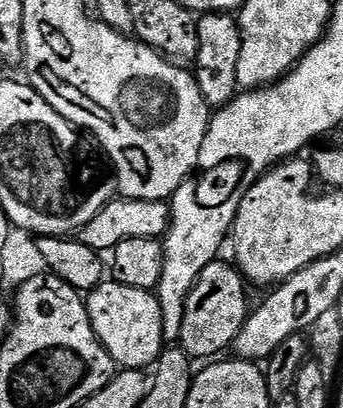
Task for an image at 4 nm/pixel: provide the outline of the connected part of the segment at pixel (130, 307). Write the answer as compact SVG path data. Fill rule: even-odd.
M106 281L88 292L87 306L97 339L105 346L118 368L149 369L156 364L165 338L161 306L154 292L131 289L116 281Z

